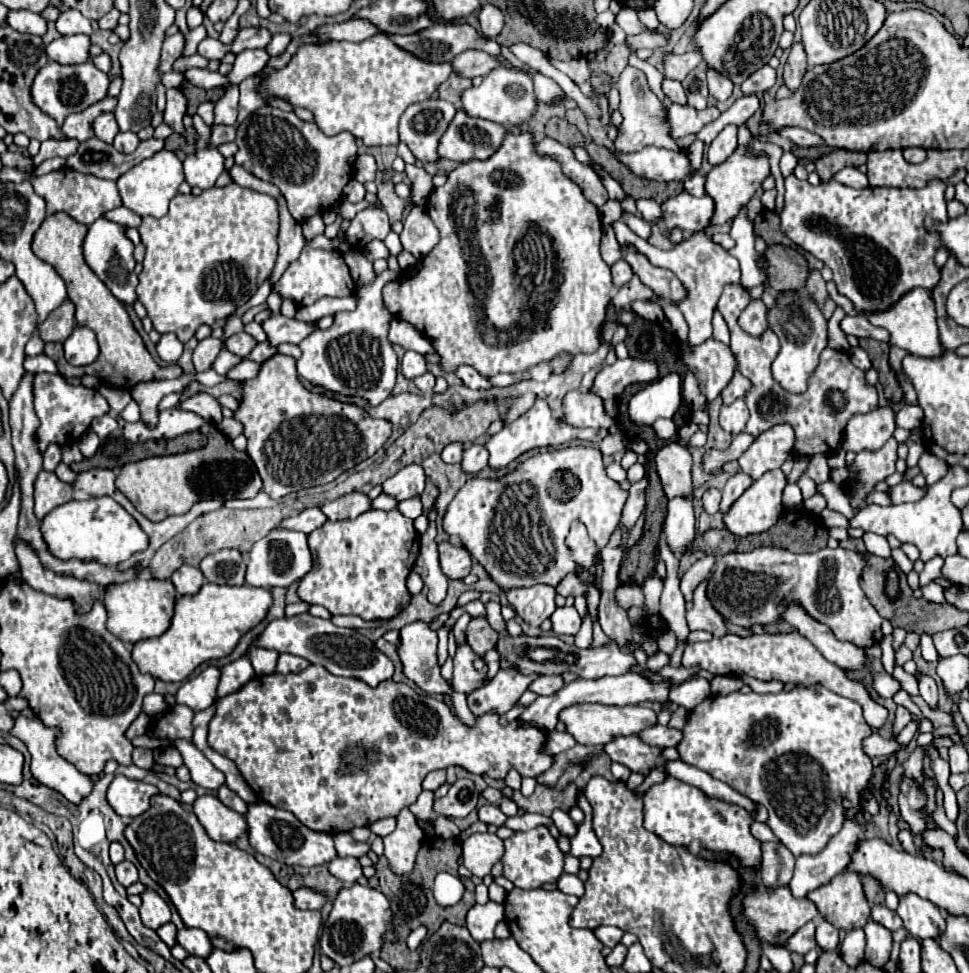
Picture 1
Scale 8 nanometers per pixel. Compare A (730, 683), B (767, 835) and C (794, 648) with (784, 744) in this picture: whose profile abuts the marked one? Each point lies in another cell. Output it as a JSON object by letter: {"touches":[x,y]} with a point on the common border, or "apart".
{"A":{"touches":[726,693]},"B":{"touches":[773,832]},"C":{"touches":[840,695]}}

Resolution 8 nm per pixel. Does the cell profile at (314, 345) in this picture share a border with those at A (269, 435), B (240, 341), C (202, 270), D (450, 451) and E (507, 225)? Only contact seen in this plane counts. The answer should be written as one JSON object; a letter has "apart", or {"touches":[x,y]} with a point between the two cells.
{"A":{"touches":[296,368]},"B":"apart","C":"apart","D":"apart","E":{"touches":[381,295]}}

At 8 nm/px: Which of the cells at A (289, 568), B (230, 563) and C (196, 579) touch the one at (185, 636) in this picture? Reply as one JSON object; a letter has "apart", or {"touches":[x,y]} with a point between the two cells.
{"A":{"touches":[257,586]},"B":{"touches":[224,584]},"C":{"touches":[194,593]}}

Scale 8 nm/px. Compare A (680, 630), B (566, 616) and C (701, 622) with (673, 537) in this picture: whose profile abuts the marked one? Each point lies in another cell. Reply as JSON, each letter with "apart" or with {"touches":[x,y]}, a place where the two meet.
{"A":{"touches":[669,549]},"B":"apart","C":"apart"}

